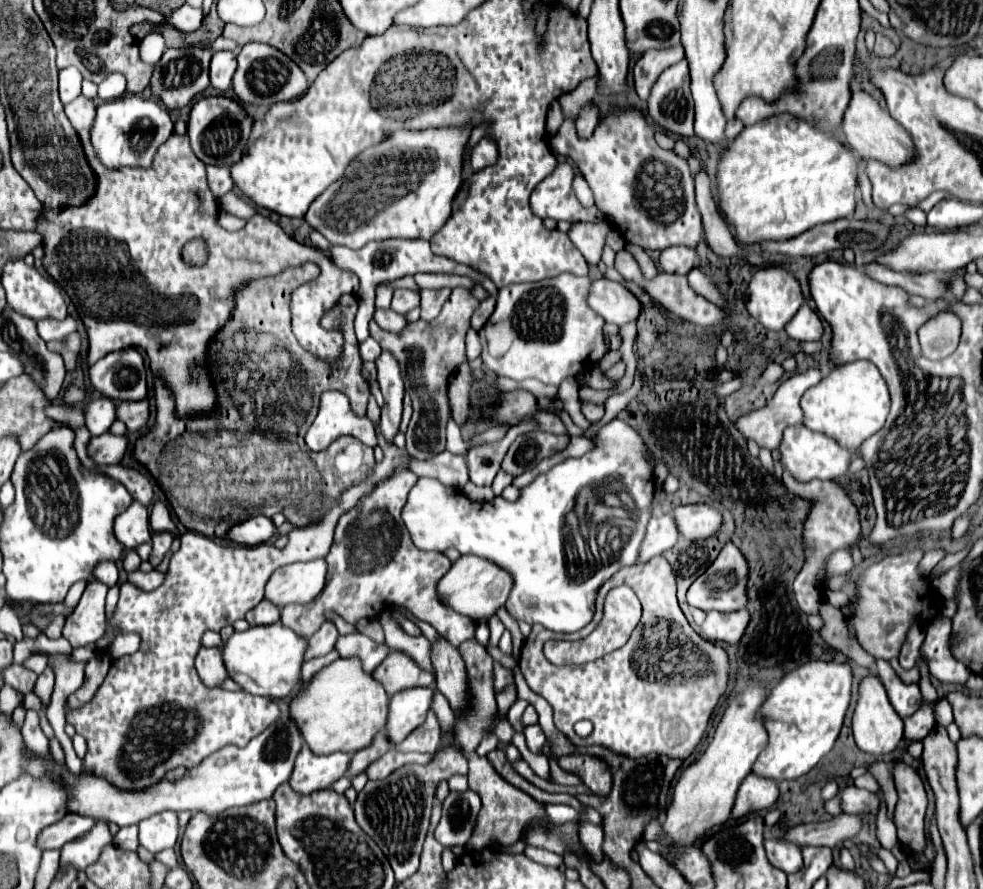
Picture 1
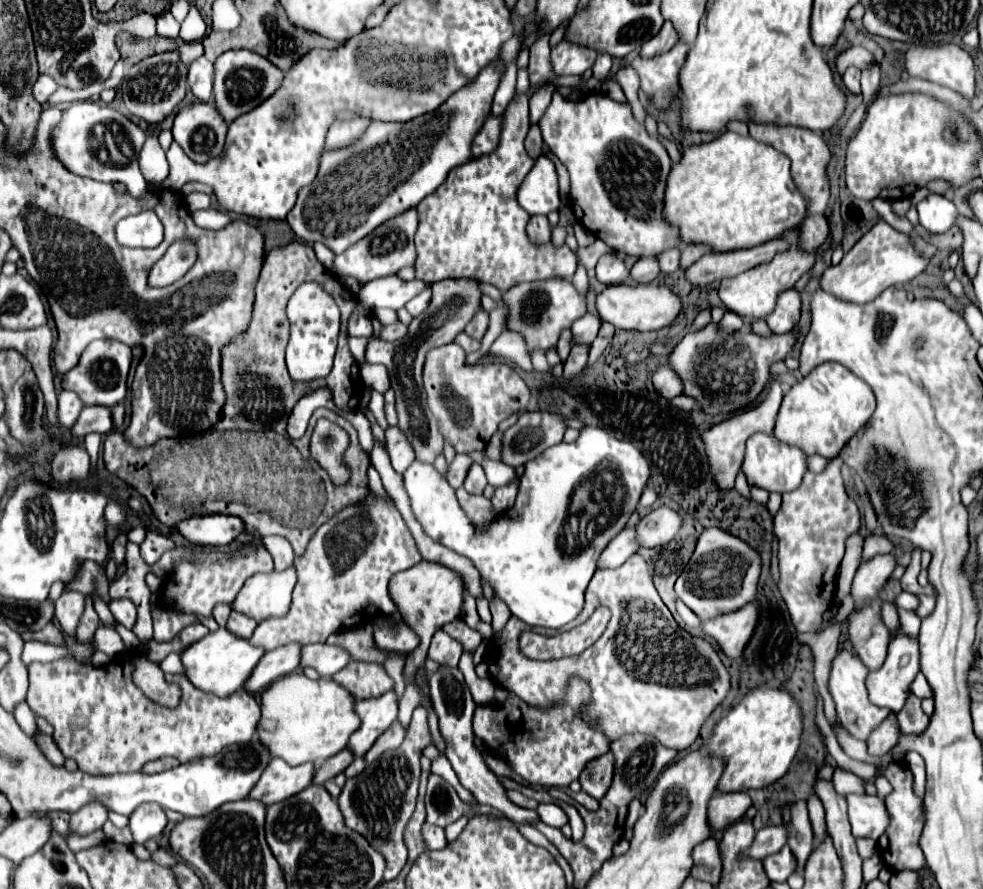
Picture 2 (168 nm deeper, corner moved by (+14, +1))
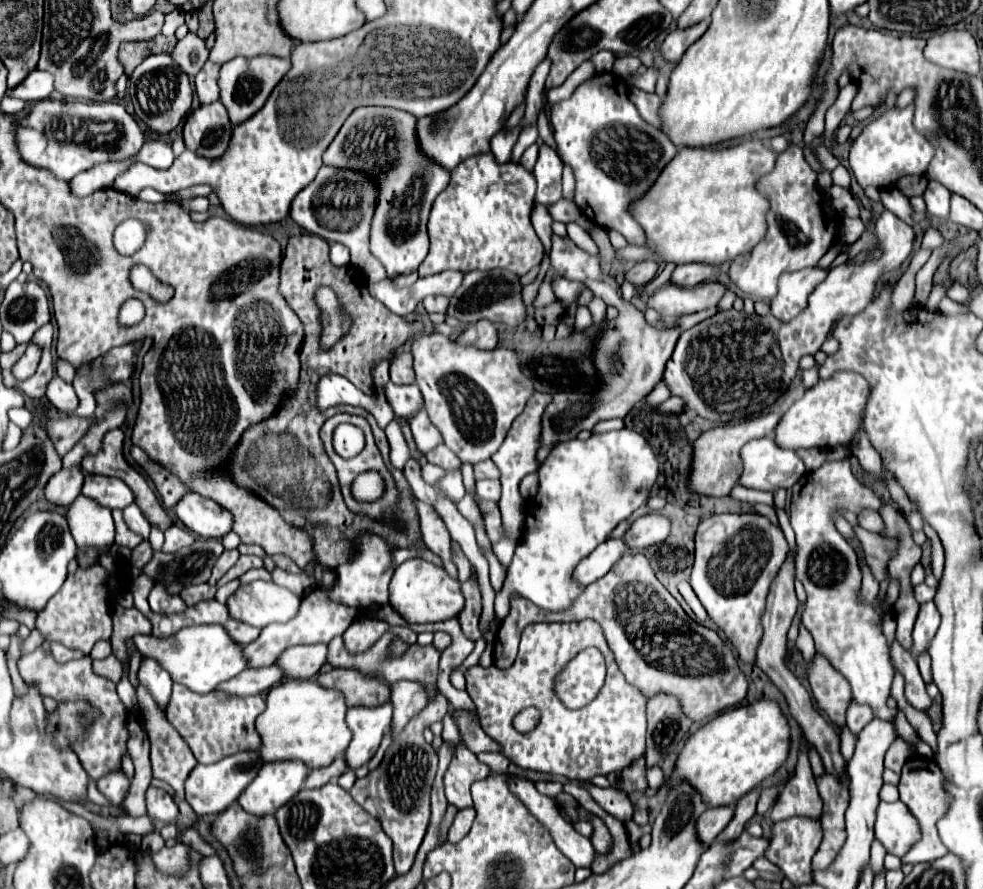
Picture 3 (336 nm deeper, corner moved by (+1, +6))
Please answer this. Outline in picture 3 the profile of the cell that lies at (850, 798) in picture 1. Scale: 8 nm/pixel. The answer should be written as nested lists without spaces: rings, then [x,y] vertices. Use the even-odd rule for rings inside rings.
[[[901,800],[897,802],[881,802],[877,808],[877,822],[875,822],[875,838],[885,846],[889,854],[903,856],[907,848],[917,842],[917,820],[905,808]]]

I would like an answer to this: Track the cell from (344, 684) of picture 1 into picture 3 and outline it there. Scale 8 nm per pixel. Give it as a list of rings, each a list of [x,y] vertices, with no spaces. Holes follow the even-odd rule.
[[[317,678],[285,680],[269,690],[267,708],[255,722],[263,740],[261,756],[265,756],[267,762],[293,758],[303,760],[309,768],[329,766],[337,756],[345,754],[353,736],[345,722],[345,714],[347,702],[341,690],[325,688]]]

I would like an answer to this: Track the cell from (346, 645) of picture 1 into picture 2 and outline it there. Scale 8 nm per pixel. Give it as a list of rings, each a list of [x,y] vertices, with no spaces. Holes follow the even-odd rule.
[[[314,643],[314,645],[304,645],[298,669],[312,667],[320,673],[320,677],[332,677],[342,667],[346,667],[348,661],[350,655],[344,649],[328,643]]]

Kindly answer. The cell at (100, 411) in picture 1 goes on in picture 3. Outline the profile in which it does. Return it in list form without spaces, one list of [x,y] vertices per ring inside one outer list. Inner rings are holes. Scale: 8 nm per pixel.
[[[55,376],[55,378],[49,382],[47,400],[49,400],[57,410],[61,410],[61,412],[65,412],[65,414],[75,412],[75,408],[79,406],[79,398],[77,398],[73,386],[67,384],[65,380],[61,380],[59,376]]]

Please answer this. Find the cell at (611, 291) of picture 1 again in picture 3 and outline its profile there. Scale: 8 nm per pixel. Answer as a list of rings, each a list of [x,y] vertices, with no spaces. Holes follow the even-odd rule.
[[[707,282],[695,286],[693,290],[667,284],[661,290],[657,290],[653,296],[649,296],[645,306],[659,312],[663,318],[677,318],[717,306],[723,294],[725,294],[725,286],[717,282]]]

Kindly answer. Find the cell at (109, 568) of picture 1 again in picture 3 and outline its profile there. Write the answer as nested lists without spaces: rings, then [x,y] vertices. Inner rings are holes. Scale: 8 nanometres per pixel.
[[[201,624],[197,628],[183,628],[183,632],[177,632],[177,636],[169,640],[157,640],[155,636],[135,634],[133,642],[141,654],[159,660],[161,666],[171,674],[173,682],[179,682],[199,694],[215,690],[219,684],[235,678],[249,666],[249,660],[243,654],[243,646],[237,644],[223,626]]]

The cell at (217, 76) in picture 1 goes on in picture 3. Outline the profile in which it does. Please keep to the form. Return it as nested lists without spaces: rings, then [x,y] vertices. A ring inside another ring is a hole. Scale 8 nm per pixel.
[[[207,60],[205,66],[199,70],[199,74],[195,76],[195,90],[201,104],[211,104],[213,100],[219,98],[219,84],[217,84],[219,68],[221,68],[219,64]]]

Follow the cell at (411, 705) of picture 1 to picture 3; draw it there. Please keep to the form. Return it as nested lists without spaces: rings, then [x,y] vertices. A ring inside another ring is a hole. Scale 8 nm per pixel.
[[[385,702],[377,708],[367,706],[351,706],[347,710],[347,724],[353,732],[353,740],[345,752],[345,760],[349,760],[349,768],[359,768],[371,760],[375,750],[379,748],[383,734],[387,732],[393,718],[393,704]]]

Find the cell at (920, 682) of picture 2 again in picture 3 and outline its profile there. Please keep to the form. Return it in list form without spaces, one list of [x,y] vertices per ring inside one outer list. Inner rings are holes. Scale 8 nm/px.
[[[929,654],[919,656],[917,658],[917,664],[919,664],[919,670],[921,670],[921,676],[923,676],[925,684],[931,684],[933,682],[933,676],[931,676],[931,660],[929,660]]]

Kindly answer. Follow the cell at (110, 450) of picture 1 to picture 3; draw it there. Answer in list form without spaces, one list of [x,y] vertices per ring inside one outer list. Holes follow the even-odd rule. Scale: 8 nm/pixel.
[[[81,466],[61,468],[57,474],[49,478],[45,486],[45,498],[59,506],[67,506],[81,494],[83,482],[85,482],[85,470]]]

